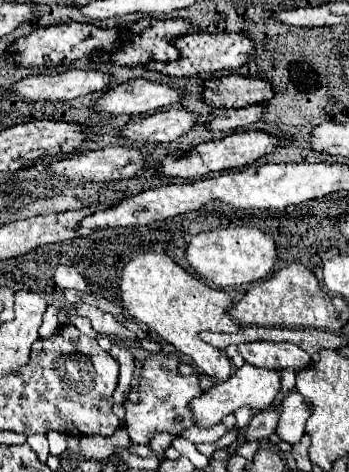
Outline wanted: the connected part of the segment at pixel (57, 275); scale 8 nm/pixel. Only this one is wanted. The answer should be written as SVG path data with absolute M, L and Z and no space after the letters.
M58 265L54 269L54 283L62 289L76 289L76 291L82 291L82 293L90 291L84 277L74 267L68 267L68 265Z

